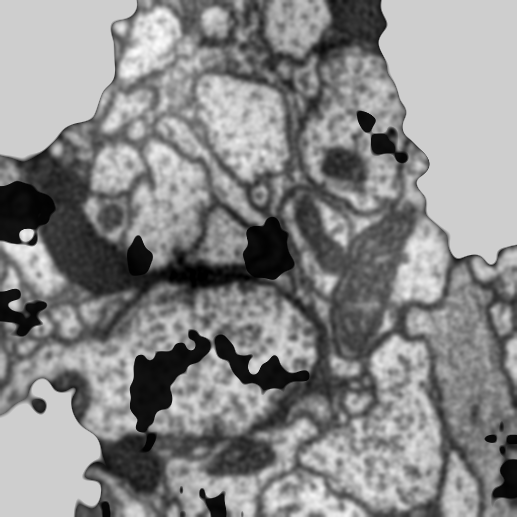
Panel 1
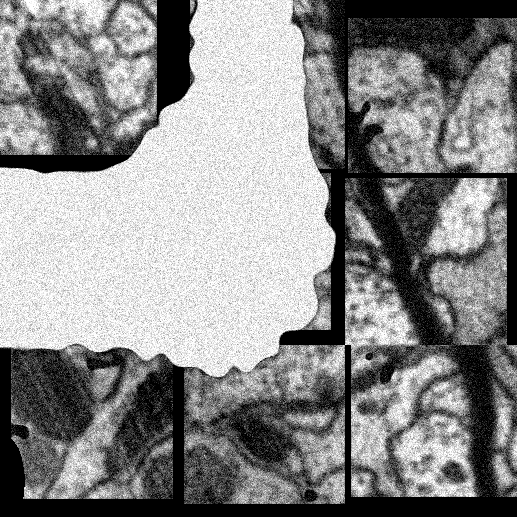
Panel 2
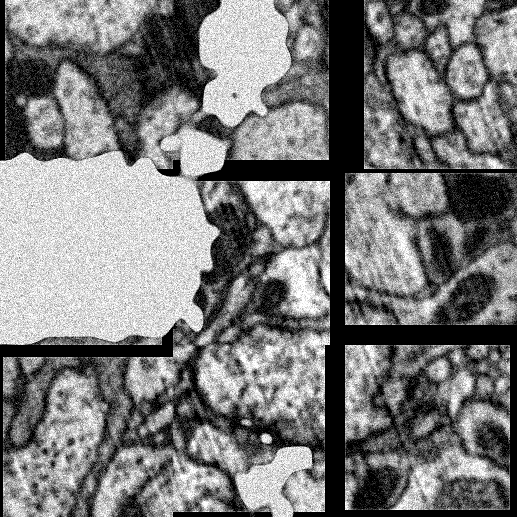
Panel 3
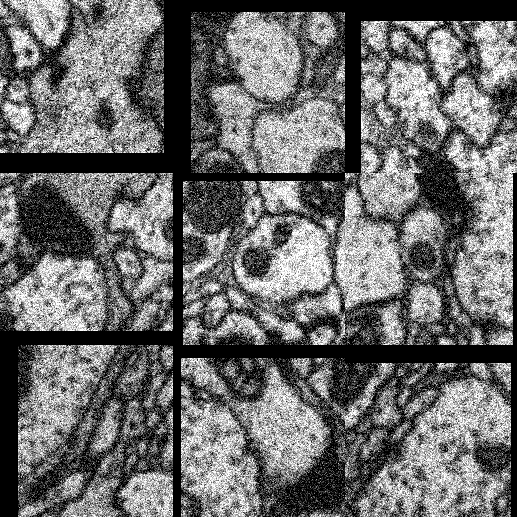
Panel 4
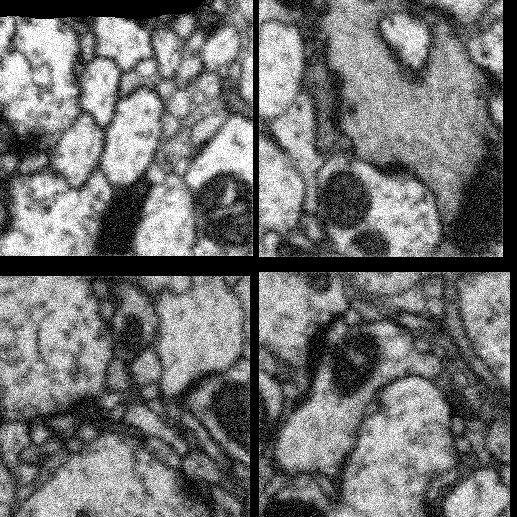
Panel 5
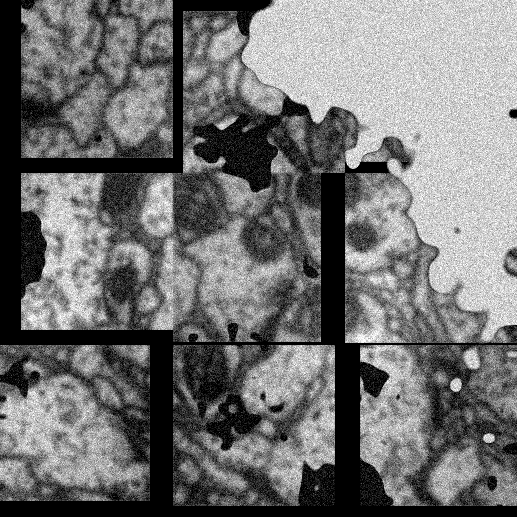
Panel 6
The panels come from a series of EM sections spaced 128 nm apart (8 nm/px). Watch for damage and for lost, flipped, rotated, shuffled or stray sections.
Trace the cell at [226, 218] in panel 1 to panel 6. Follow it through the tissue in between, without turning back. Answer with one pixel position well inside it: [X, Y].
[247, 268]

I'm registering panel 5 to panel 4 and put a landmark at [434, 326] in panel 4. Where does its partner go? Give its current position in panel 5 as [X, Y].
[137, 394]

